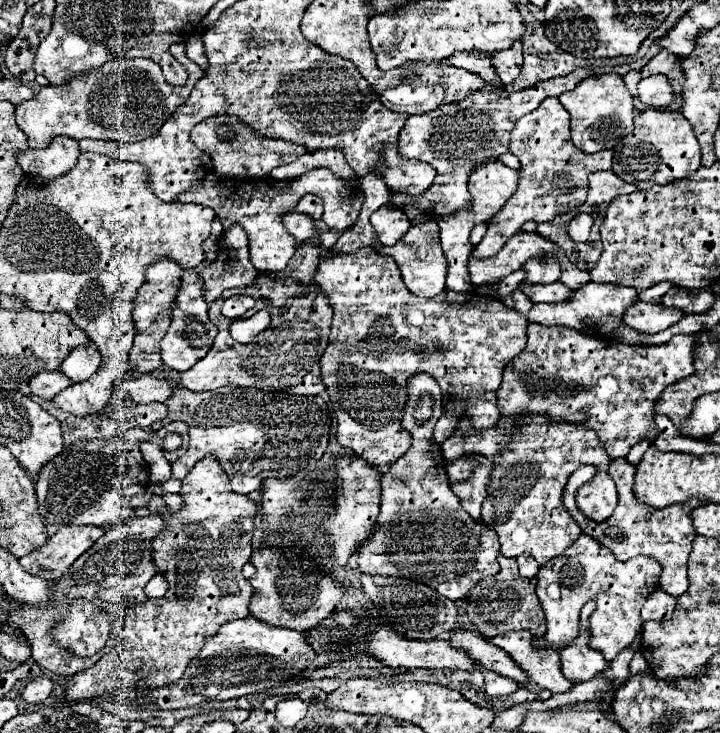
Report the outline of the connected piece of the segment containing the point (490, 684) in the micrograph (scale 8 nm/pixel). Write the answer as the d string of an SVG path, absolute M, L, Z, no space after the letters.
M484 673L486 677L486 693L490 697L508 697L518 689L518 683L508 679L508 677L500 677L496 673Z

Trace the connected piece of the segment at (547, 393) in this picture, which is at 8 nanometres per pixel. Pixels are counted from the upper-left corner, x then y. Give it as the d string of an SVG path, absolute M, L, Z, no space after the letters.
M536 323L528 325L528 343L518 353L516 359L504 367L504 379L498 389L498 409L500 417L506 421L520 421L526 415L542 415L550 421L566 421L574 425L584 425L602 439L602 445L610 459L626 457L628 449L638 441L654 441L658 437L658 427L654 423L654 401L660 397L662 389L670 383L690 377L694 369L696 333L674 335L662 345L626 345L620 341L598 339L584 335L576 329L566 327L542 327Z

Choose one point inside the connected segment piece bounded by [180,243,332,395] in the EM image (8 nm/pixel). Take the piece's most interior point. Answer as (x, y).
(284, 357)

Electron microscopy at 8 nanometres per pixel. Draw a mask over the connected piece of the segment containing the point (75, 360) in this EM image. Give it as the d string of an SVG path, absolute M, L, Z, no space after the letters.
M96 345L88 347L76 347L64 361L60 371L72 381L72 383L82 383L86 381L100 365L100 353Z

